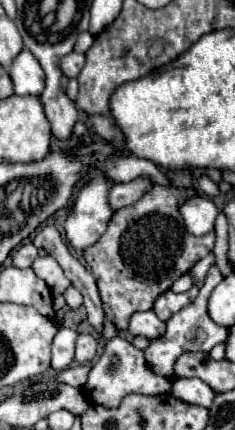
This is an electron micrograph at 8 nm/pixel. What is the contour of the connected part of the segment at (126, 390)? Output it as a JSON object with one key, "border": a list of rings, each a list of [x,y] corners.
{"border":[[[113,337],[107,341],[103,355],[93,365],[89,379],[83,387],[83,393],[93,405],[105,405],[105,407],[117,407],[117,403],[129,395],[129,393],[141,393],[141,395],[163,395],[171,391],[171,381],[165,377],[159,377],[151,371],[151,367],[145,361],[145,355],[141,349],[133,347],[123,337]]]}

